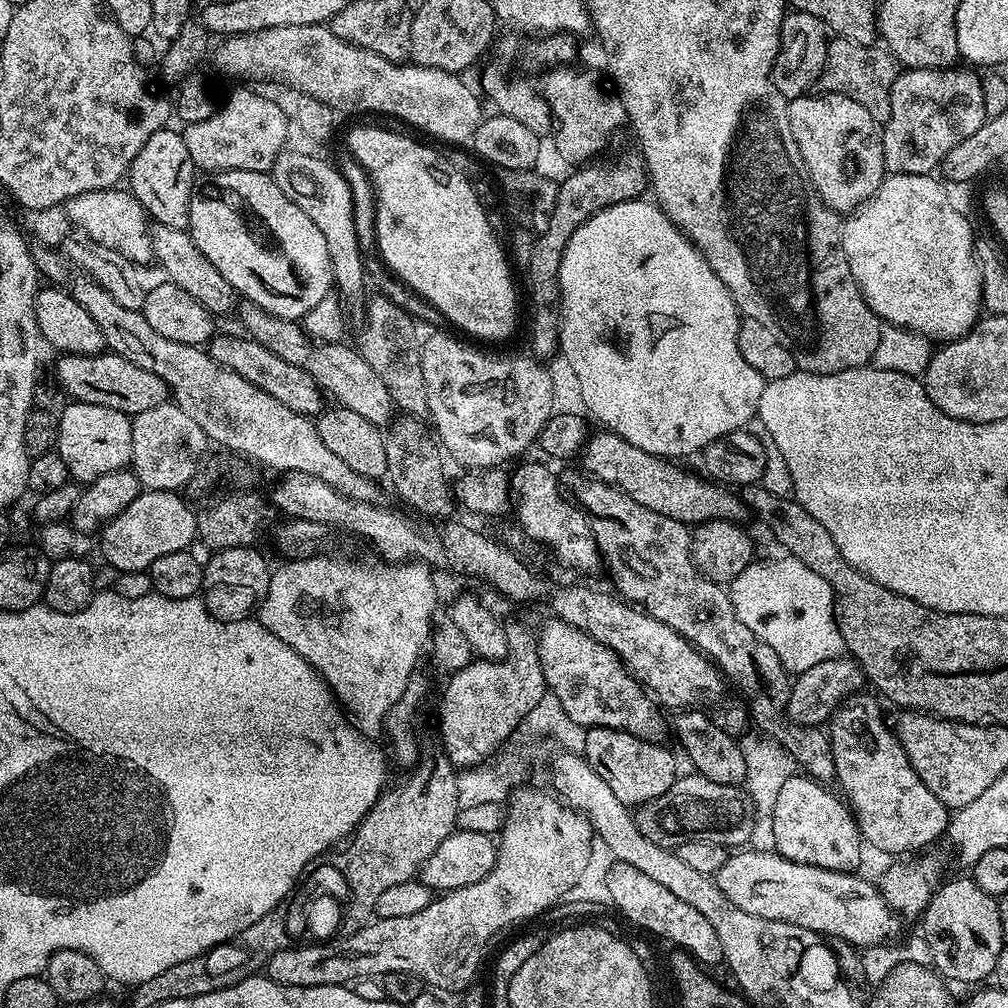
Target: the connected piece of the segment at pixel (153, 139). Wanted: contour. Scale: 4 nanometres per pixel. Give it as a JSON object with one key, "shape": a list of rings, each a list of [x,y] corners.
{"shape":[[[165,126],[150,134],[146,146],[138,150],[138,158],[134,158],[126,180],[132,183],[130,191],[136,201],[155,223],[187,229],[190,202],[194,195],[192,179],[196,175],[198,169],[190,158],[190,150],[186,150],[183,135],[175,132],[172,126]]]}

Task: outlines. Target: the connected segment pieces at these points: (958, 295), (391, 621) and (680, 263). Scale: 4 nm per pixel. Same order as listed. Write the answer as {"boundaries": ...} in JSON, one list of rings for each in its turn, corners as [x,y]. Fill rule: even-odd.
{"boundaries":[[[[893,172],[891,174],[885,175],[884,180],[878,186],[878,190],[875,192],[875,194],[873,194],[871,198],[866,201],[866,203],[860,205],[860,207],[857,208],[855,212],[851,213],[851,215],[849,215],[847,219],[841,223],[840,241],[842,242],[842,250],[850,262],[850,270],[854,274],[856,284],[858,287],[860,287],[860,293],[863,294],[864,300],[868,303],[868,306],[874,309],[876,315],[880,317],[881,321],[883,321],[885,325],[895,325],[897,328],[907,328],[911,332],[917,332],[917,334],[927,337],[928,340],[932,342],[937,342],[937,340],[940,340],[938,342],[949,342],[967,335],[968,332],[971,331],[973,327],[975,327],[977,321],[980,320],[982,316],[982,301],[980,299],[980,265],[978,263],[977,257],[974,255],[974,248],[972,252],[972,228],[970,225],[968,225],[967,218],[964,217],[963,214],[960,213],[954,205],[952,205],[952,200],[947,196],[946,193],[944,193],[943,186],[940,185],[938,181],[932,179],[936,178],[933,178],[931,175],[919,176],[918,174],[906,174],[905,172]]],[[[317,554],[305,560],[290,560],[281,563],[281,568],[271,573],[269,578],[269,590],[258,604],[258,620],[264,625],[270,634],[282,638],[286,646],[290,646],[302,658],[306,658],[332,690],[332,695],[336,697],[341,708],[354,721],[357,728],[369,738],[376,738],[376,735],[383,733],[386,728],[386,721],[390,710],[402,698],[410,678],[417,671],[416,659],[420,656],[420,651],[425,651],[426,645],[430,640],[430,633],[434,628],[432,615],[436,612],[435,596],[432,595],[432,575],[433,569],[429,565],[419,562],[384,562],[388,564],[347,564],[346,561],[331,560],[325,554]]],[[[637,198],[610,206],[590,217],[570,238],[560,267],[560,352],[568,355],[568,364],[572,367],[572,376],[580,387],[585,406],[604,423],[601,425],[607,431],[616,432],[626,442],[646,450],[652,456],[680,458],[676,456],[703,453],[710,442],[741,431],[747,425],[744,423],[757,415],[766,381],[760,377],[758,370],[754,370],[754,366],[750,366],[750,362],[746,362],[746,358],[742,358],[738,342],[742,316],[728,293],[728,287],[720,281],[704,255],[696,251],[696,245],[660,209],[659,204],[647,204],[646,201]]]]}

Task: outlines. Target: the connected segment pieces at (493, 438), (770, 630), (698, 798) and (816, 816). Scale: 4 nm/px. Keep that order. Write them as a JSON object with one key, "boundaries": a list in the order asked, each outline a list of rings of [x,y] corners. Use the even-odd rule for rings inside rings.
{"boundaries":[[[[440,332],[423,341],[420,357],[422,378],[428,383],[431,427],[439,443],[448,447],[465,469],[499,468],[507,465],[507,460],[520,458],[515,456],[539,441],[542,426],[554,415],[552,376],[531,355],[487,356]]],[[[793,556],[759,562],[753,560],[727,585],[728,597],[738,618],[776,654],[789,675],[797,676],[819,662],[845,655],[835,596],[828,580],[815,574]]],[[[699,774],[691,775],[681,775],[670,790],[666,790],[666,794],[635,809],[634,819],[638,830],[642,830],[650,842],[673,850],[691,840],[725,846],[742,846],[751,841],[754,816],[745,789],[735,784],[710,782],[710,778]]],[[[793,774],[786,782],[782,782],[782,791],[778,794],[778,802],[774,802],[772,815],[775,851],[790,862],[818,866],[835,872],[855,873],[859,869],[856,867],[860,864],[860,848],[862,849],[860,827],[856,824],[851,807],[839,795],[836,797],[834,793],[827,792],[824,788],[827,787],[821,781],[813,780],[807,774]]]]}

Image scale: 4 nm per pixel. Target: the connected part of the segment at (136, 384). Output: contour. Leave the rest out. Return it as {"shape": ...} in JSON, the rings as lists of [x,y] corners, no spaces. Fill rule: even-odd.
{"shape":[[[105,350],[99,356],[60,354],[55,358],[56,376],[65,394],[72,396],[68,398],[73,401],[106,406],[131,418],[142,414],[142,410],[154,410],[154,406],[162,406],[169,399],[169,388],[158,374],[150,374],[150,370],[134,366],[134,362],[122,358],[117,352]]]}

